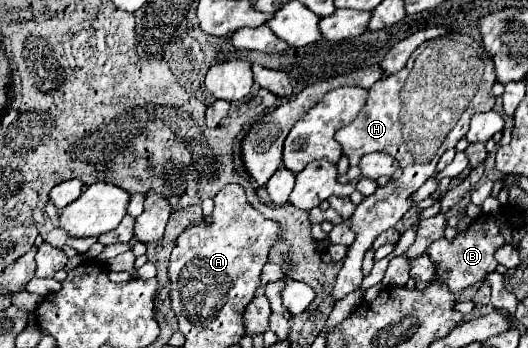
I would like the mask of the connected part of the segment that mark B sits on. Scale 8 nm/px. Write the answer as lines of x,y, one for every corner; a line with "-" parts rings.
482,213
476,221
472,221
470,229
466,233
460,233
452,243
446,239
438,239
430,245
428,255
436,267
436,281
446,283
450,293
458,293
458,291
482,281
486,273
496,269
494,251
500,245
504,245
504,239
498,233
498,223
494,221
492,215

